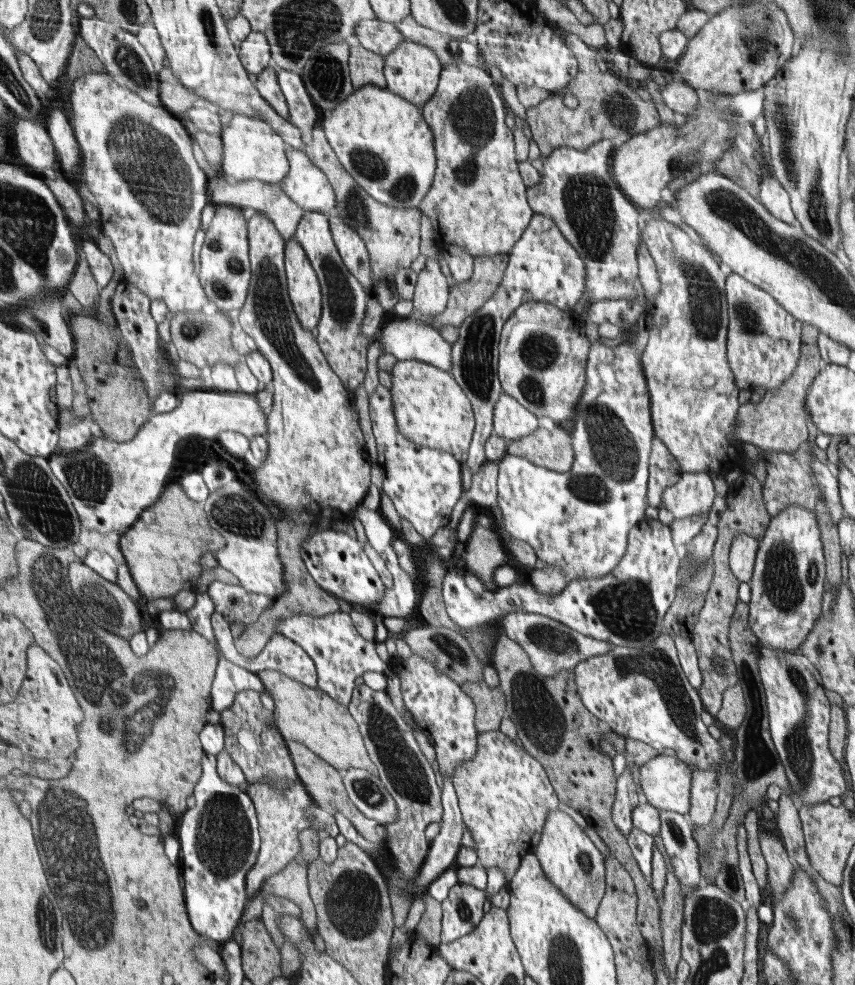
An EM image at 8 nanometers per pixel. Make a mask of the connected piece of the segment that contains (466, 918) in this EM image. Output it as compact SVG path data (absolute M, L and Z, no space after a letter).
M458 883L441 902L441 942L450 943L470 934L484 920L485 892L474 886Z

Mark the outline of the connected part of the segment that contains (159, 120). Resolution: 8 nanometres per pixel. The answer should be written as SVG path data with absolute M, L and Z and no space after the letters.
M92 71L81 74L72 81L69 90L70 106L73 110L72 129L78 147L82 151L82 182L86 183L88 190L94 196L98 204L98 219L100 230L112 241L116 256L122 271L124 271L124 283L134 285L141 290L150 300L161 300L166 303L167 309L173 314L178 312L194 313L201 312L202 307L208 303L209 297L205 293L204 286L200 286L200 280L194 272L194 262L192 262L192 246L194 246L194 234L200 228L200 212L208 204L206 200L206 174L204 170L196 164L194 154L192 154L192 142L188 132L184 130L182 122L176 118L170 118L166 108L158 108L153 103L143 99L141 95L130 90L128 87L117 83L110 75L104 72Z

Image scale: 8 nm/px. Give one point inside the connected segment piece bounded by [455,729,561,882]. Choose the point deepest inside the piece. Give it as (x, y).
(506, 795)

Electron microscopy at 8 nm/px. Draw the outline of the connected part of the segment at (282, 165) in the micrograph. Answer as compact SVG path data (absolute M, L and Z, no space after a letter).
M235 114L221 132L223 160L220 172L232 182L258 180L264 183L280 183L289 175L291 164L285 140L265 119Z

